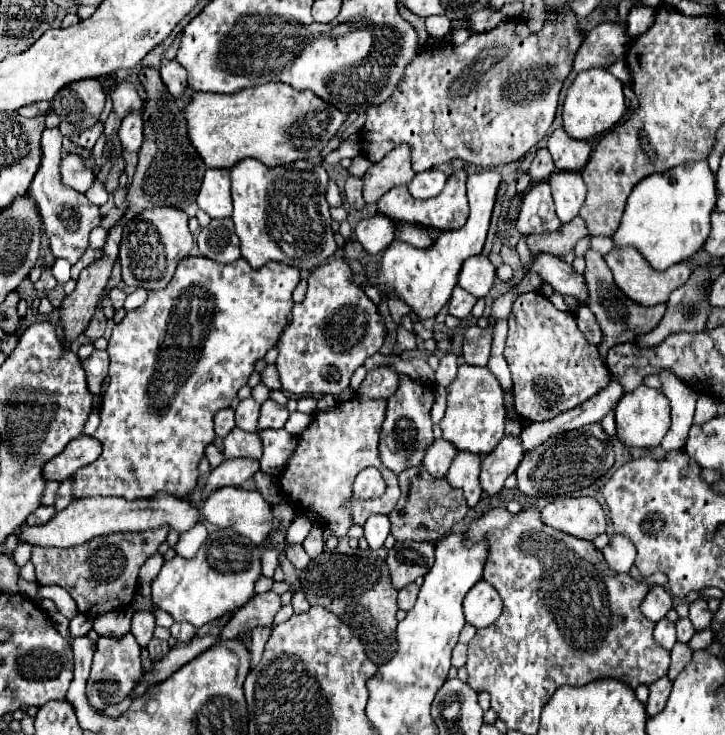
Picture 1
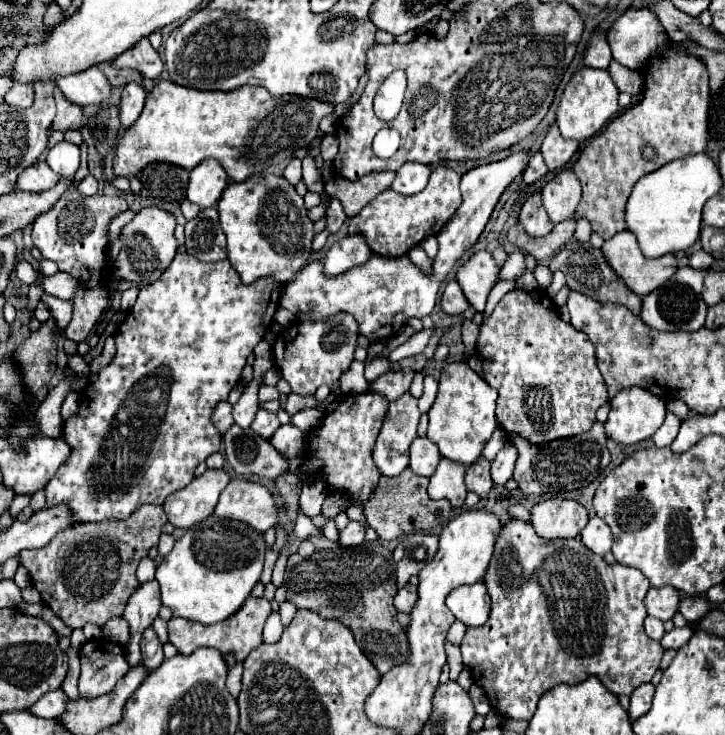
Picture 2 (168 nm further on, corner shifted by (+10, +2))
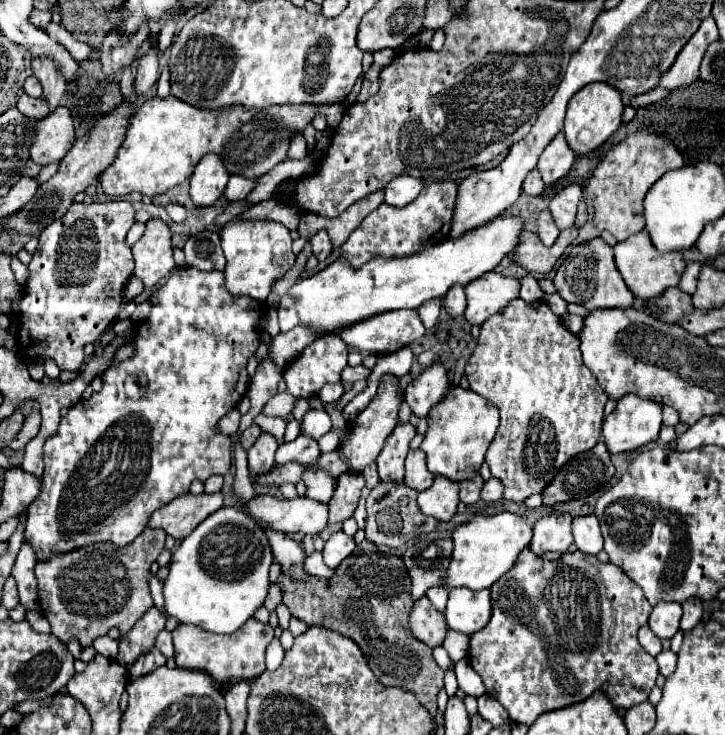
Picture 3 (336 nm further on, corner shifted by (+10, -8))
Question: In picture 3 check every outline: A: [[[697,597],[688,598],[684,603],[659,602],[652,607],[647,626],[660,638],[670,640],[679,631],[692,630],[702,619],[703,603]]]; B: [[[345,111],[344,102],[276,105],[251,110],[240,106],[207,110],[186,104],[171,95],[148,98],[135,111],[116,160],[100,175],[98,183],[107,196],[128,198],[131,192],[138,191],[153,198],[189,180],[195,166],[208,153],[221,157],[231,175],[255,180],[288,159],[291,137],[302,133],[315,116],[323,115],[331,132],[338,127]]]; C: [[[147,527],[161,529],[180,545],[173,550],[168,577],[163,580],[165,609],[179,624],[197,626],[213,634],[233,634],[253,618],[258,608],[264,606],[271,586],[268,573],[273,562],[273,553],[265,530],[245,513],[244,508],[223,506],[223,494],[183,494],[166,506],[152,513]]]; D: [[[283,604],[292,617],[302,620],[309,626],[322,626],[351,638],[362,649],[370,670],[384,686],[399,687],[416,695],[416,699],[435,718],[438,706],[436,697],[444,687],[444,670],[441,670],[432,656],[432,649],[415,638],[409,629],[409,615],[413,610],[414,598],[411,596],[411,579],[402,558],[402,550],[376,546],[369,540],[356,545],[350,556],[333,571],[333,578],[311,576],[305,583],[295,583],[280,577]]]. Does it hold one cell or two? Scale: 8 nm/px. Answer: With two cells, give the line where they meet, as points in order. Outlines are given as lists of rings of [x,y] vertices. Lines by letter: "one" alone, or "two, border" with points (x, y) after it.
A: two, border (681, 603), (682, 615), (679, 621), (679, 628), (681, 630)
B: one
C: two, border (223, 506), (210, 513), (180, 540)
D: one

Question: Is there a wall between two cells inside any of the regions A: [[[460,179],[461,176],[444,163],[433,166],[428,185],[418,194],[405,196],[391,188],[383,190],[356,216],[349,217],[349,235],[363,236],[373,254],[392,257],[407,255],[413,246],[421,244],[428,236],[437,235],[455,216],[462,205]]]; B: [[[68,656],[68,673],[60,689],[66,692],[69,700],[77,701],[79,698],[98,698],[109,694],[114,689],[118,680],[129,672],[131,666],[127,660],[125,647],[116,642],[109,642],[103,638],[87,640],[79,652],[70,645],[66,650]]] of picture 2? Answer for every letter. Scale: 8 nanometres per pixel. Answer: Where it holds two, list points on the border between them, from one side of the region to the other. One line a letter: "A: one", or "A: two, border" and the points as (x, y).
A: one
B: two, border (79, 652), (80, 671), (77, 689), (80, 696)

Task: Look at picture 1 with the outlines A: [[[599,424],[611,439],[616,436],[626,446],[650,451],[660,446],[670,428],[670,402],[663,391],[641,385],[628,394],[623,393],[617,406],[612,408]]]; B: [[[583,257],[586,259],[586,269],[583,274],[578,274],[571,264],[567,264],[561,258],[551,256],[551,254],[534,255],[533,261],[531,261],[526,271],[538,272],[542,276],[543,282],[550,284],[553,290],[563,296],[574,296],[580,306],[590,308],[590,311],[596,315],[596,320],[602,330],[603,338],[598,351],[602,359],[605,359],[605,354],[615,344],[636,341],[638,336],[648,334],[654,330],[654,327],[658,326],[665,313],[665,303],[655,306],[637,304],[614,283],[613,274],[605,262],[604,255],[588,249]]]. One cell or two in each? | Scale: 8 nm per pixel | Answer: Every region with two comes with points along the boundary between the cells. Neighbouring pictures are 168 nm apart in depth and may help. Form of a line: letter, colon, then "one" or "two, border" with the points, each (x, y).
A: two, border (615, 408), (615, 422), (616, 435)
B: two, border (583, 274), (588, 293), (587, 305)

